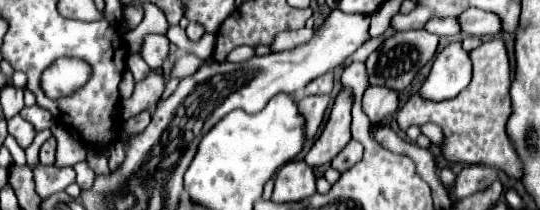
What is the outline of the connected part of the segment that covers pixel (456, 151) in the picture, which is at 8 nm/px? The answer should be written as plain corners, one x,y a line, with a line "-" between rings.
501,40
483,42
481,48
475,48
471,54
473,62
473,78
471,84
455,98
443,102
423,100
419,94
413,94
399,110
397,123
401,131
406,132
406,124
414,122
433,122
443,130
441,154
447,162
457,164
483,164
483,166
497,166
509,178
521,178
521,160
513,154
513,146
505,134
505,122
511,114
511,98
509,98
509,84
511,84
511,70
505,44

